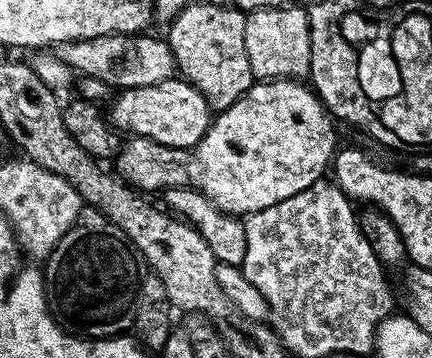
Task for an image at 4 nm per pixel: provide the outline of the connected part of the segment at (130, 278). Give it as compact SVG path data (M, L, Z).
M81 206L80 215L42 267L48 310L65 331L86 339L112 339L133 330L142 260L132 243L96 207Z

